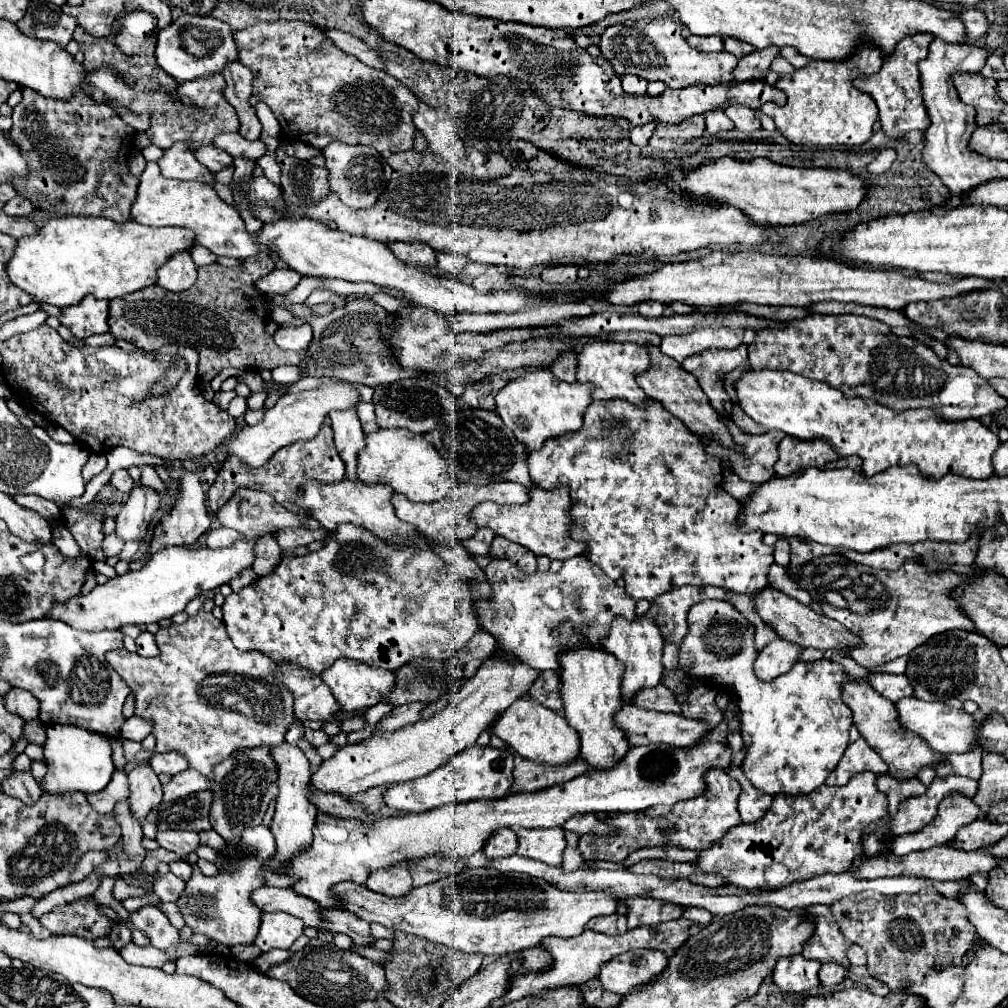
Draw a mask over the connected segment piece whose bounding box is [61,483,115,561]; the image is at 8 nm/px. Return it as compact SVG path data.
M111 483L103 485L91 505L81 509L77 507L61 507L61 515L65 517L65 527L71 531L73 539L77 541L81 553L91 561L105 561L107 555L101 547L105 533L103 533L103 519L105 507L113 501L115 489Z

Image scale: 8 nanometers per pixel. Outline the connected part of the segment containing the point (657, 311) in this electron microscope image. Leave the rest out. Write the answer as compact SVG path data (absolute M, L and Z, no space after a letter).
M651 301L651 303L639 303L637 305L637 311L643 317L659 317L663 313L663 309L665 309L665 305L663 303L655 303L655 301Z

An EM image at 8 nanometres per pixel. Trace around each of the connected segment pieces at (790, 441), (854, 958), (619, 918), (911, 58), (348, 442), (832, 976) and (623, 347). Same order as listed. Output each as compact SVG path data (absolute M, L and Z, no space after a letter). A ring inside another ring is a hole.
M787 435L779 445L779 461L775 463L775 473L779 477L787 477L807 467L823 469L827 463L837 459L839 459L837 453L831 449L827 441L821 439L801 441Z
M851 945L851 949L847 951L847 957L849 957L851 965L865 965L867 963L867 955L859 945Z
M607 915L607 917L595 917L589 923L589 929L605 933L605 935L623 935L627 931L627 919L625 915Z
M919 33L919 35L905 37L905 39L901 39L897 43L893 55L889 55L885 59L885 63L883 63L879 73L867 75L867 77L861 75L859 79L855 79L855 87L859 91L871 95L871 99L877 103L881 129L891 139L903 139L903 135L907 131L911 131L911 129L925 131L931 125L931 119L929 119L927 109L923 105L921 75L919 75L919 69L917 69L917 63L927 57L931 41L933 41L933 37L929 33Z
M355 409L349 411L333 411L331 415L331 427L335 433L335 447L339 451L339 457L345 463L345 471L349 479L357 479L355 475L355 459L359 451L365 447L365 433L361 429L359 417Z
M825 963L819 971L819 979L821 979L821 985L827 991L831 991L835 985L839 985L845 979L845 969L839 967L837 963Z
M587 343L579 355L579 369L577 369L577 381L579 383L591 383L595 385L593 399L599 401L613 401L613 399L625 399L633 405L643 405L647 401L647 395L637 385L637 377L643 371L651 367L651 359L645 347L637 343Z

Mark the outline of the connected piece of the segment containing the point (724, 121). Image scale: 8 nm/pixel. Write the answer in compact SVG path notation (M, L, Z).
M721 109L709 111L709 113L705 115L705 123L707 123L707 135L709 135L709 137L715 137L719 131L729 131L729 129L733 129L731 119L729 119Z

